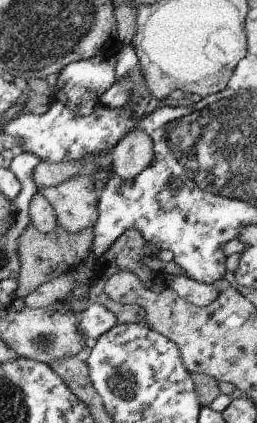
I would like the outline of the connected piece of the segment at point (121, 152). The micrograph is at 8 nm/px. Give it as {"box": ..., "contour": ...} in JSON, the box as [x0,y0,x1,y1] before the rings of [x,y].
{"box":[109,130,153,179],"contour":[[[134,130],[120,137],[112,151],[112,163],[109,165],[114,174],[122,179],[131,179],[144,172],[153,159],[153,142],[142,130]]]}

